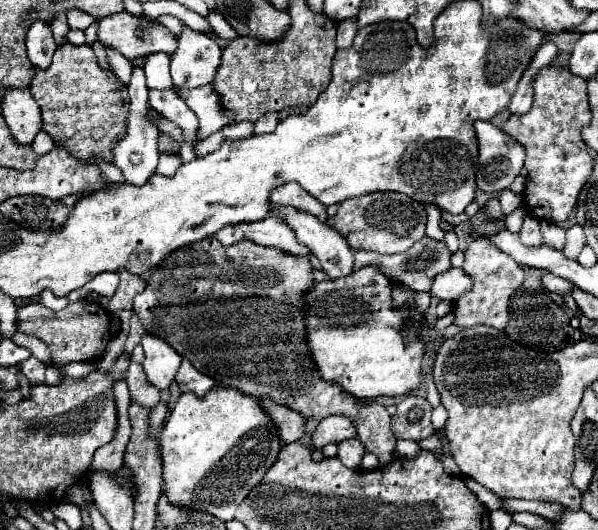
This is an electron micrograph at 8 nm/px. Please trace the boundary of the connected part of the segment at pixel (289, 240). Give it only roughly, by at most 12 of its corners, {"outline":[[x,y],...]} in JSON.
{"outline":[[267,216],[255,222],[227,224],[215,238],[225,246],[251,240],[285,252],[305,254],[283,222]]}

